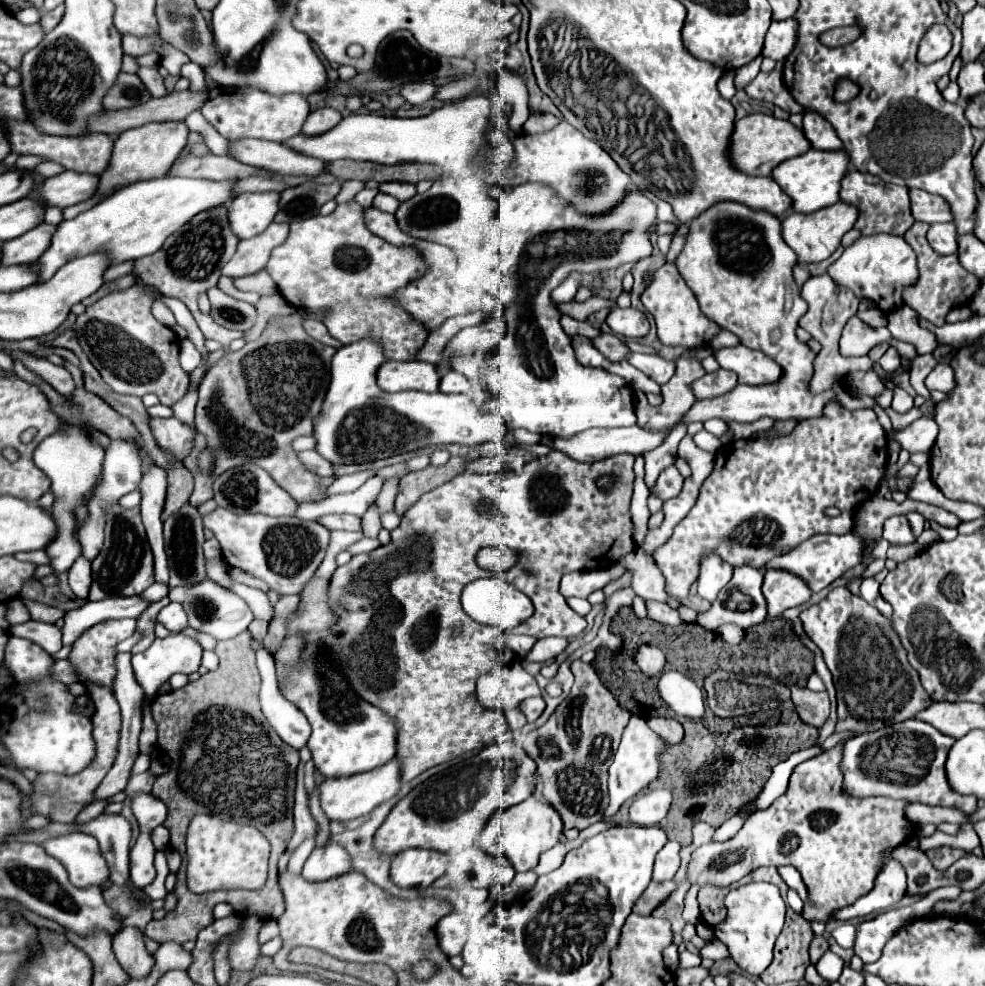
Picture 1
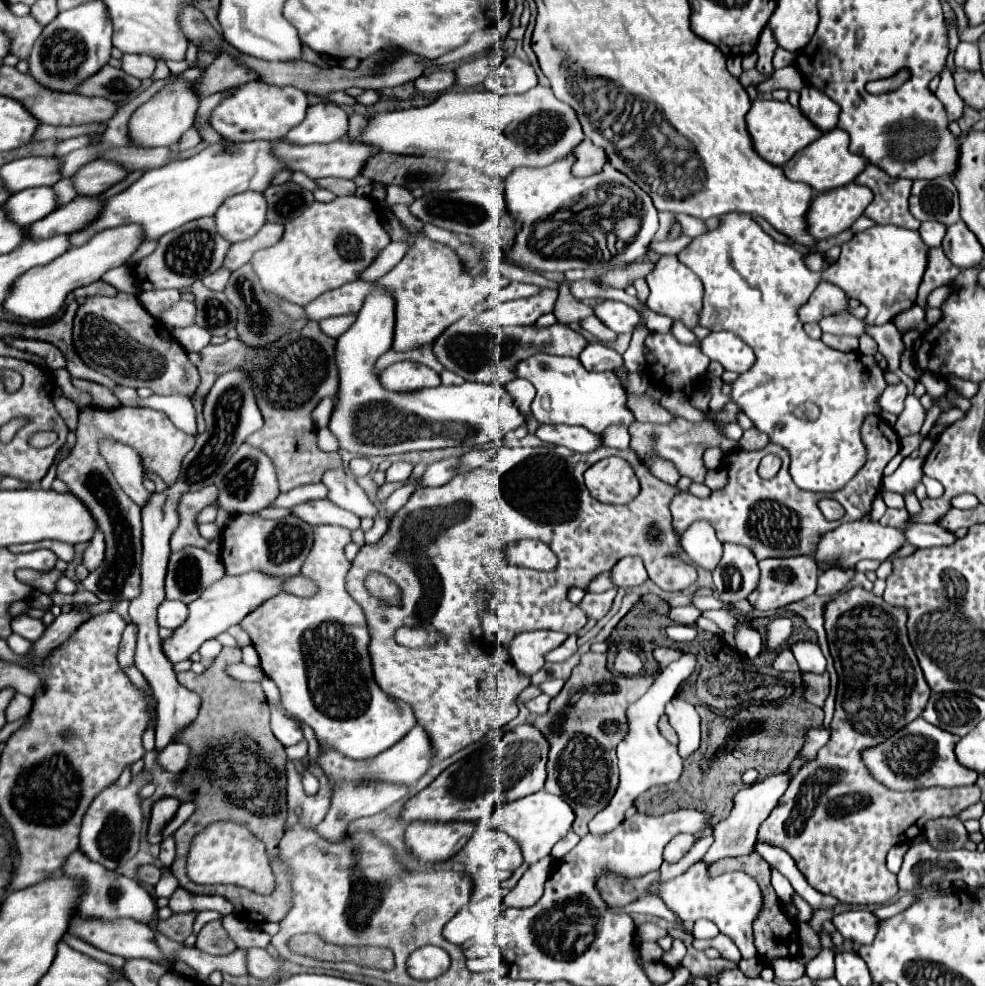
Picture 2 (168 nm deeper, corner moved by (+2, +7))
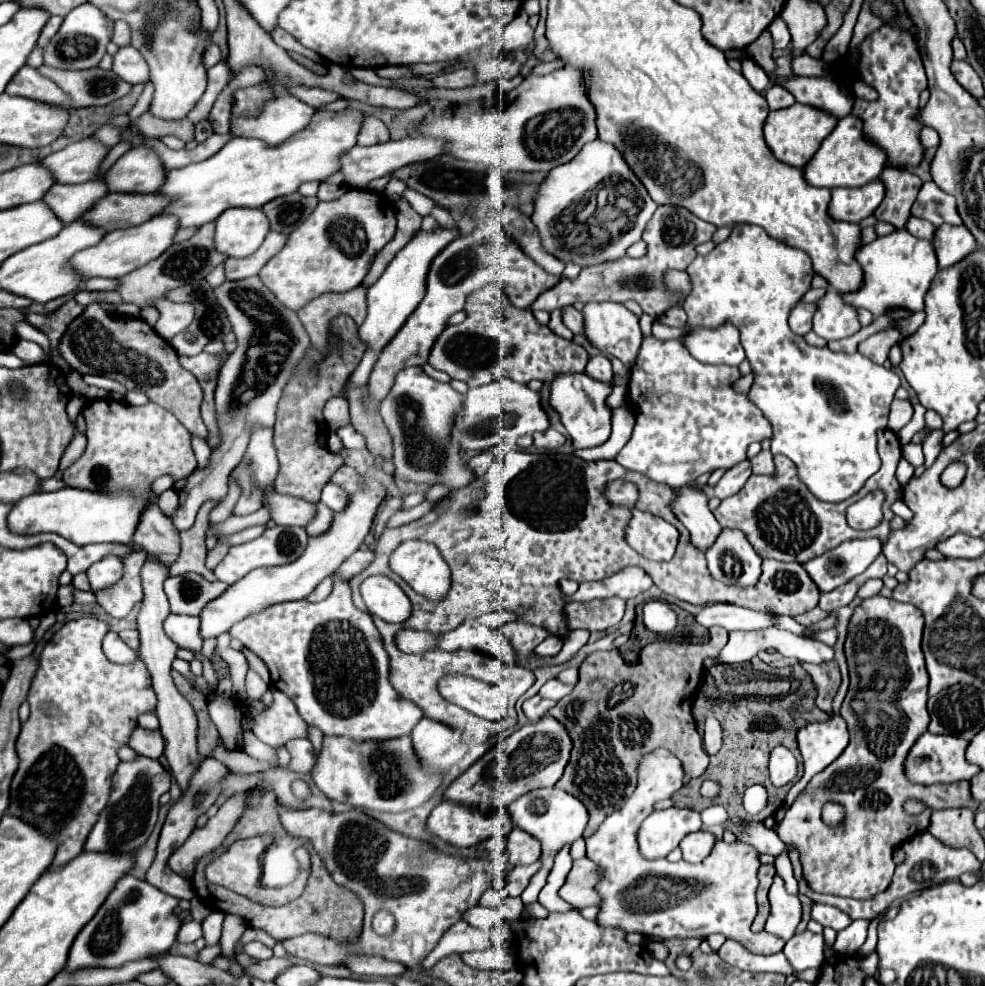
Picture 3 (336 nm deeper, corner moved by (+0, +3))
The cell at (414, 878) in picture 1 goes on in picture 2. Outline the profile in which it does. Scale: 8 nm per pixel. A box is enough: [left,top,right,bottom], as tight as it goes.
[406,821,476,863]

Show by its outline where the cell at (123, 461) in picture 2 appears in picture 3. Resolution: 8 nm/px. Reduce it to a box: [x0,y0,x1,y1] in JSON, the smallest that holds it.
[134,501,180,565]

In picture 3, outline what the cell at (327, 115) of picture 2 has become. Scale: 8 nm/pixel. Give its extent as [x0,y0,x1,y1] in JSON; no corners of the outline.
[158,109,362,229]

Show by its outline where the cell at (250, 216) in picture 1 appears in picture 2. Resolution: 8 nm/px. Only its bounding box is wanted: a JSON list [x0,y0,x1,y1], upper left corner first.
[216,191,266,241]

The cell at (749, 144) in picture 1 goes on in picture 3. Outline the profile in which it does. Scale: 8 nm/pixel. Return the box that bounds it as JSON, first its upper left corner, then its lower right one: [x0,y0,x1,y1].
[764,103,838,169]

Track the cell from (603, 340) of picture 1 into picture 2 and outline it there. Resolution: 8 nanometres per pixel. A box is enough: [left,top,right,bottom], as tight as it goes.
[432,317,586,383]

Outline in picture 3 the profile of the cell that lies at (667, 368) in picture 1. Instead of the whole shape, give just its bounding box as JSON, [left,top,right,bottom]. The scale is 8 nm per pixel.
[564,307,584,335]

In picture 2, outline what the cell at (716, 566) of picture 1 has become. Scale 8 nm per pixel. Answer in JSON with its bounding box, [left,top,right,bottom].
[682,521,722,571]

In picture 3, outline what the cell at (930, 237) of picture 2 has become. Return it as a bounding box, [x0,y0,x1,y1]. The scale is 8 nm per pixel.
[906,219,936,241]

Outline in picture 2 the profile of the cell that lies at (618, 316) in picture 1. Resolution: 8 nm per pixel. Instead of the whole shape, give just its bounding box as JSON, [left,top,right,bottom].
[594,301,640,335]

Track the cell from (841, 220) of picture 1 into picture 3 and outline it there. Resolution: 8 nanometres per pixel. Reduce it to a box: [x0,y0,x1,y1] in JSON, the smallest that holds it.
[828,179,884,223]

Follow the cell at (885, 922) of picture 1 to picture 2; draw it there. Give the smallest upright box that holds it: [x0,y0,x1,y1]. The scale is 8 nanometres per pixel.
[830,911,878,945]

